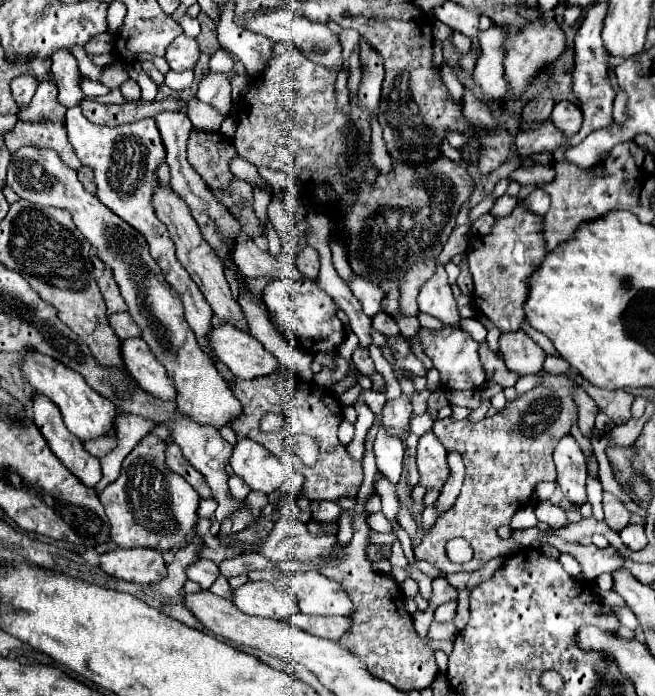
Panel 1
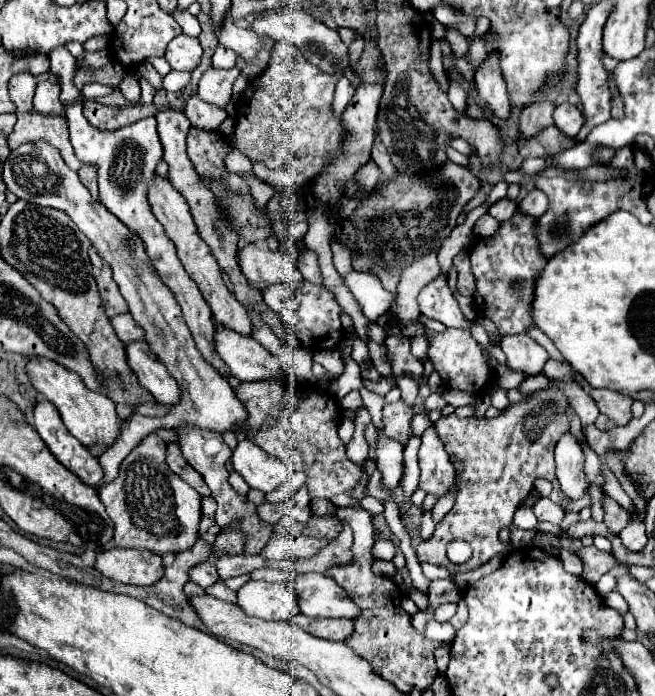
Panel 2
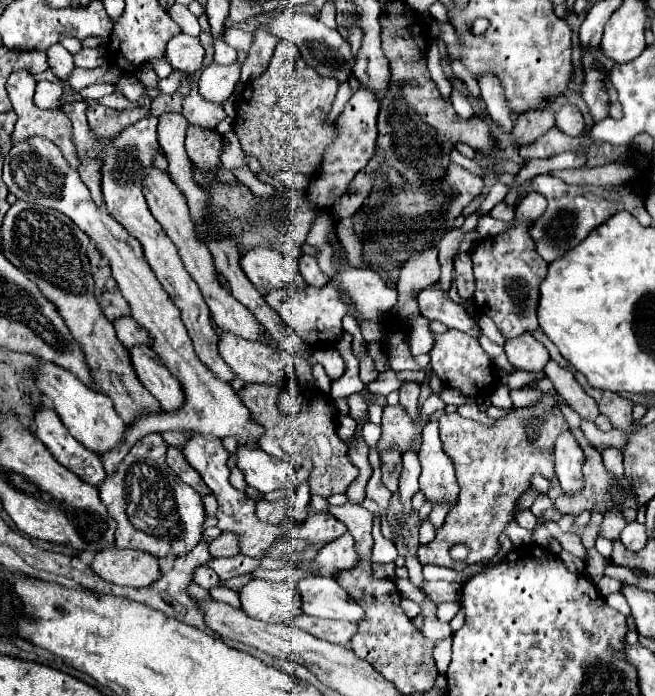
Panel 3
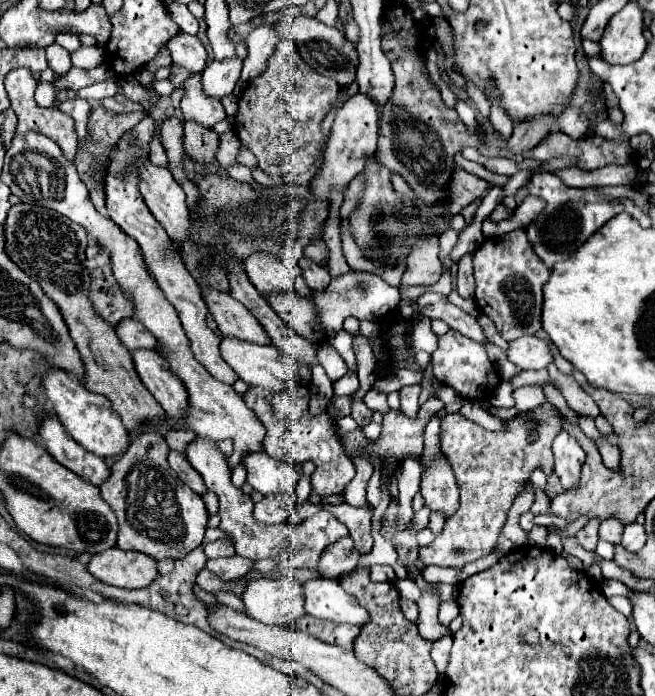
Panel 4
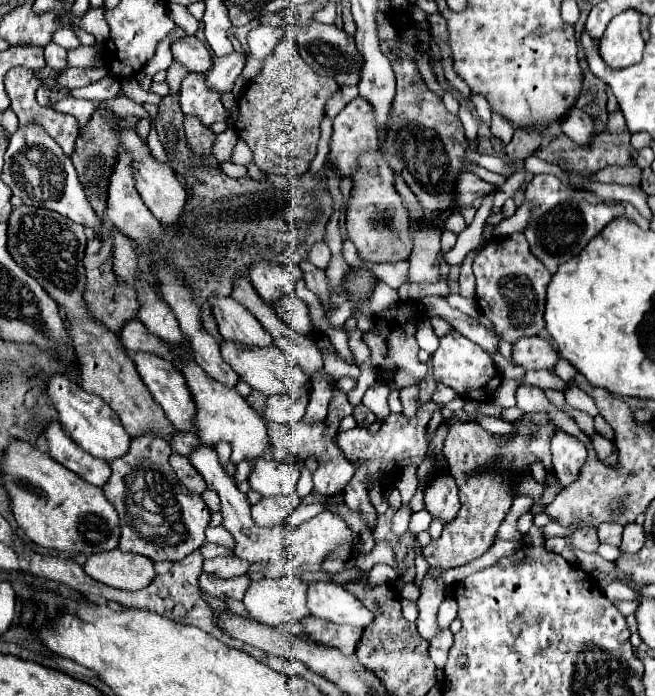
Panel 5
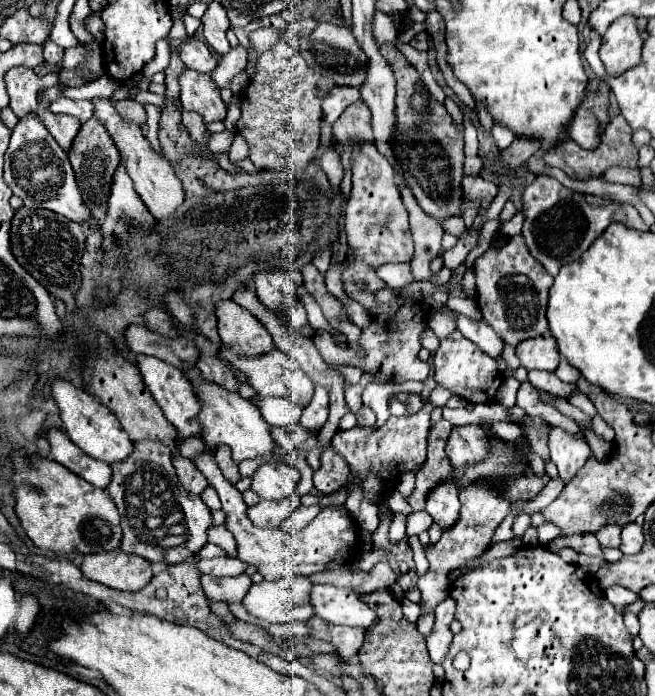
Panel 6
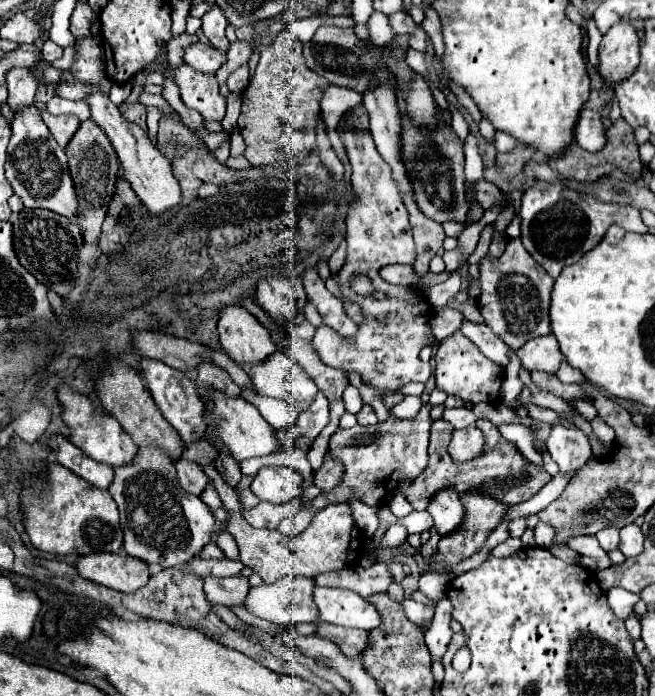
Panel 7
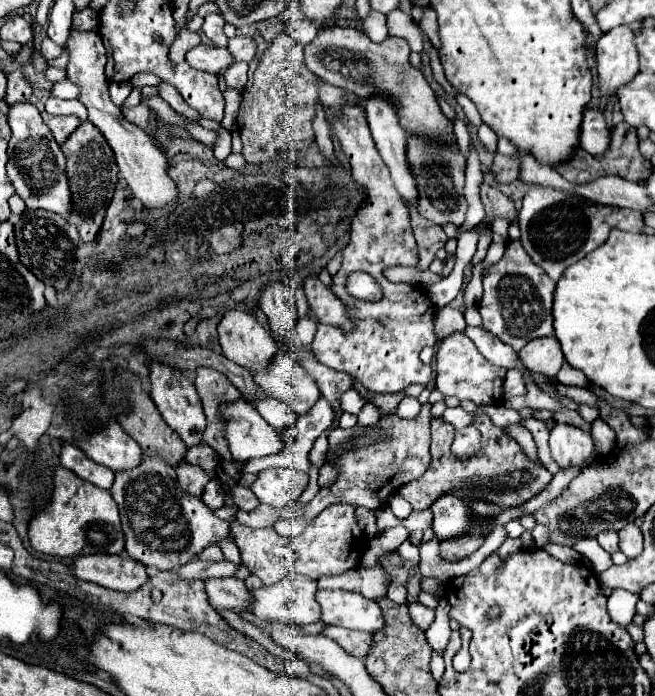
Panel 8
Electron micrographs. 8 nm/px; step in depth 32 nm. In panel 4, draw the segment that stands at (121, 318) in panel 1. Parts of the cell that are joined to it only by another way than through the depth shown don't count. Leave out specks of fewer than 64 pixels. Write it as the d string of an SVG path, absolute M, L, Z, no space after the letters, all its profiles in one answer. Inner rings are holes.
M124 318L116 324L116 334L120 342L132 352L136 348L156 348L156 338L134 318Z

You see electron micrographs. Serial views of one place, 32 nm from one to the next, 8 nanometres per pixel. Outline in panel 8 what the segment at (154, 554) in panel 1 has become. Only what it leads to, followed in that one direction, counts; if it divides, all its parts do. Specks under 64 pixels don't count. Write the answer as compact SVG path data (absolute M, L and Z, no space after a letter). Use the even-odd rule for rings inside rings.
M88 554L78 556L72 564L74 574L80 580L96 582L104 588L118 592L134 592L144 582L148 582L148 574L144 564L132 560L126 554Z

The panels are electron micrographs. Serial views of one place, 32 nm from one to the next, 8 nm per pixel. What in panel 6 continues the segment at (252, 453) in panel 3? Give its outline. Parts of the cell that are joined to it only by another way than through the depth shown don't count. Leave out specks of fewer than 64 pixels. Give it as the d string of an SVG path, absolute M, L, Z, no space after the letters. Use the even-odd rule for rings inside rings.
M266 462L266 464L260 464L258 470L254 472L252 490L260 498L282 500L296 494L298 482L300 482L300 474L290 464Z

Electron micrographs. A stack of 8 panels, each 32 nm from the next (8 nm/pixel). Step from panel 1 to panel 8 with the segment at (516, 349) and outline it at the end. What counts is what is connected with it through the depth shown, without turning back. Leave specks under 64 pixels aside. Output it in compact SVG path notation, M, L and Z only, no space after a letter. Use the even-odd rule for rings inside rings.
M546 336L546 338L536 338L530 340L520 352L520 362L530 370L530 372L538 372L538 374L546 374L550 378L554 378L564 362L560 344L554 336Z

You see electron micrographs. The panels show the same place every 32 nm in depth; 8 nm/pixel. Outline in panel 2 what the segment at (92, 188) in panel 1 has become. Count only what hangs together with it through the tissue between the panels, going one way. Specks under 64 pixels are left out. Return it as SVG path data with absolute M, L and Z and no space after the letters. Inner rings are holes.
M82 166L78 170L78 176L80 176L80 182L90 190L92 198L98 200L98 196L96 196L96 170L94 168L88 168L88 166Z

